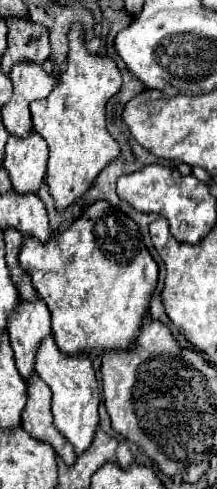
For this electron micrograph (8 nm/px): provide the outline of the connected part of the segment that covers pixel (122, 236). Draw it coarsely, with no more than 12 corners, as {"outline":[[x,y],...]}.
{"outline":[[107,200],[21,268],[63,354],[129,350],[157,262]]}

